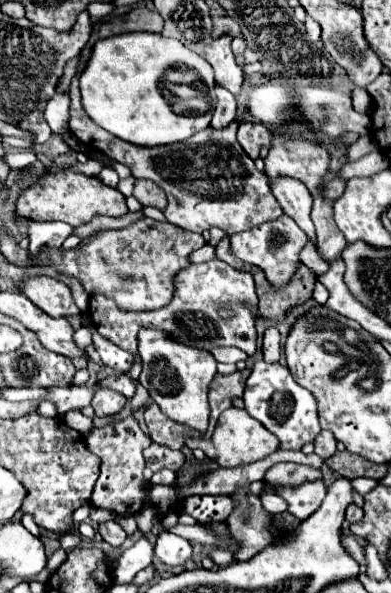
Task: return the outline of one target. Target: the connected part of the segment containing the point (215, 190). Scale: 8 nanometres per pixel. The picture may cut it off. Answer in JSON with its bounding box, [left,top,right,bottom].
[69,75,283,235]

